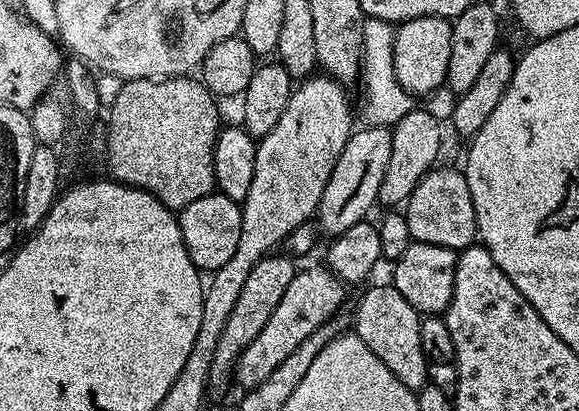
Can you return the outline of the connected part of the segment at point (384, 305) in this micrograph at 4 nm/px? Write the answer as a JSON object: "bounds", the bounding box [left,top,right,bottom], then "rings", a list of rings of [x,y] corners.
{"bounds":[352,285,428,393],"rings":[[[386,285],[370,287],[363,293],[354,311],[352,331],[360,337],[360,341],[364,341],[364,345],[368,345],[368,349],[372,349],[372,353],[376,353],[376,357],[380,357],[380,361],[384,361],[384,365],[388,365],[388,369],[392,369],[392,373],[396,373],[398,380],[417,393],[428,382],[424,349],[420,349],[421,324],[420,312],[408,305],[394,286]]]}

